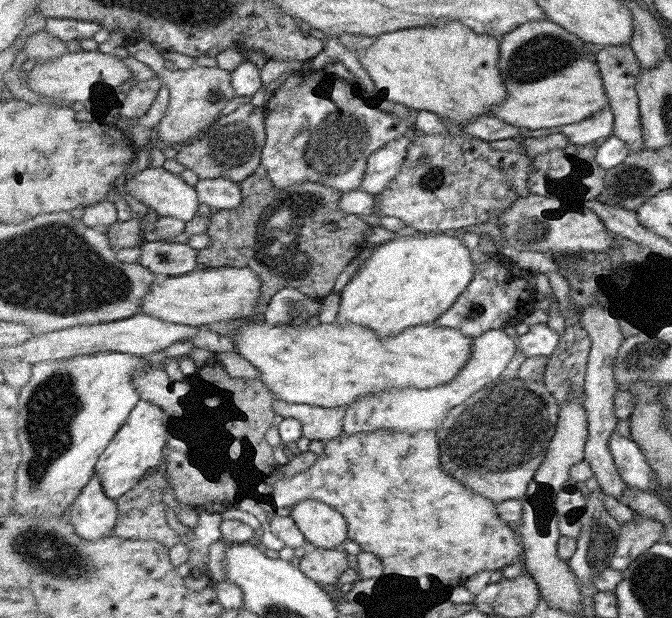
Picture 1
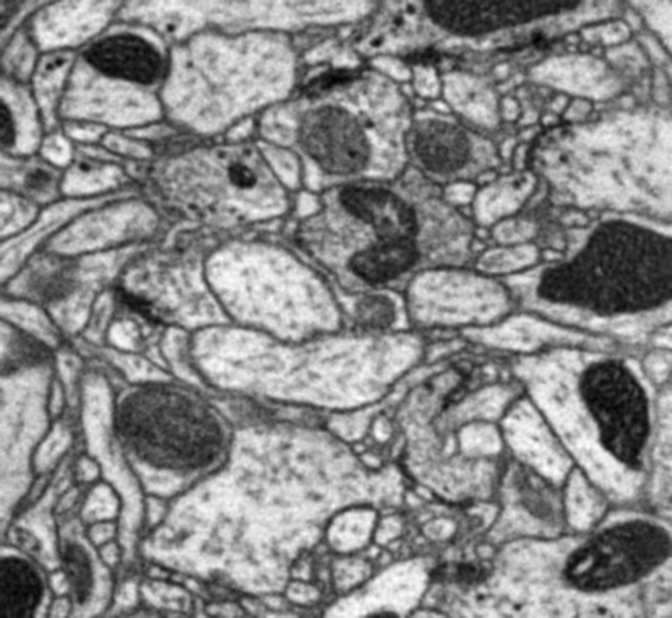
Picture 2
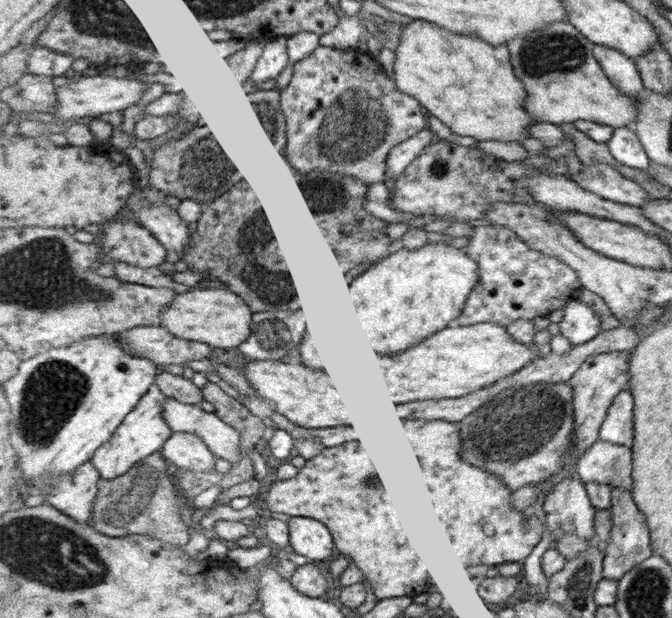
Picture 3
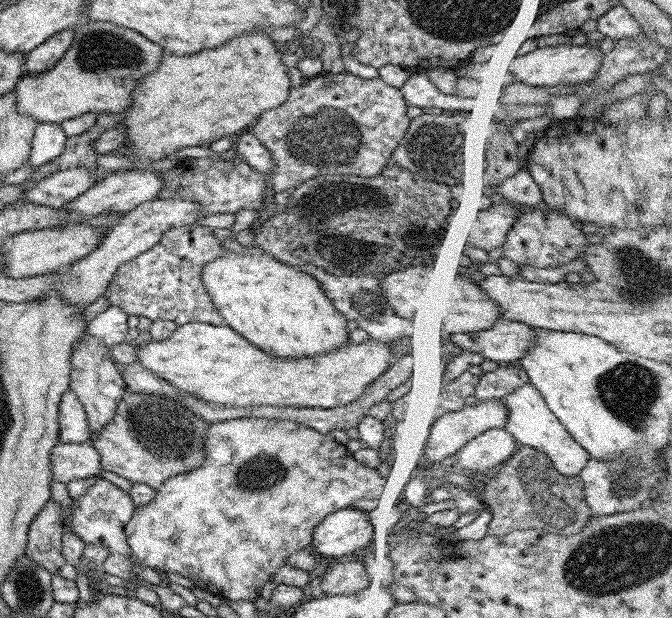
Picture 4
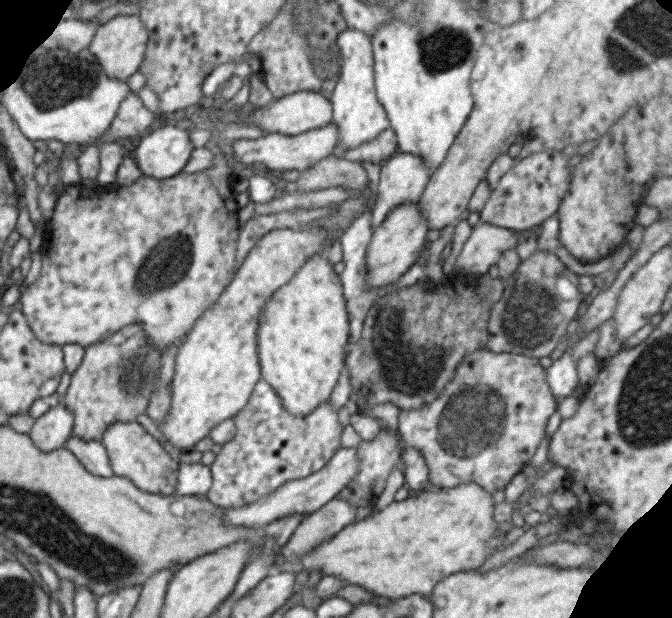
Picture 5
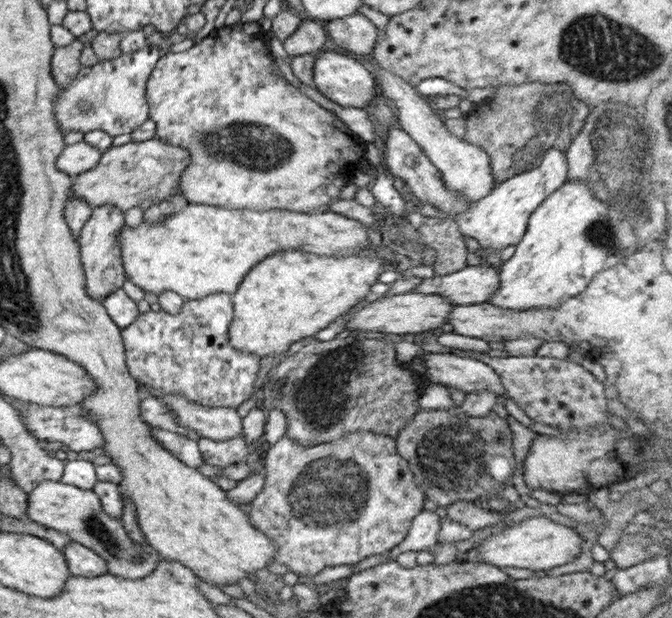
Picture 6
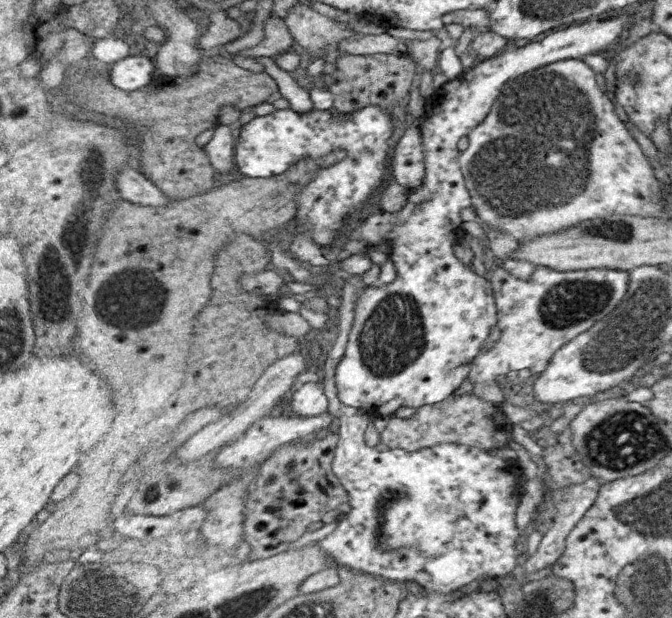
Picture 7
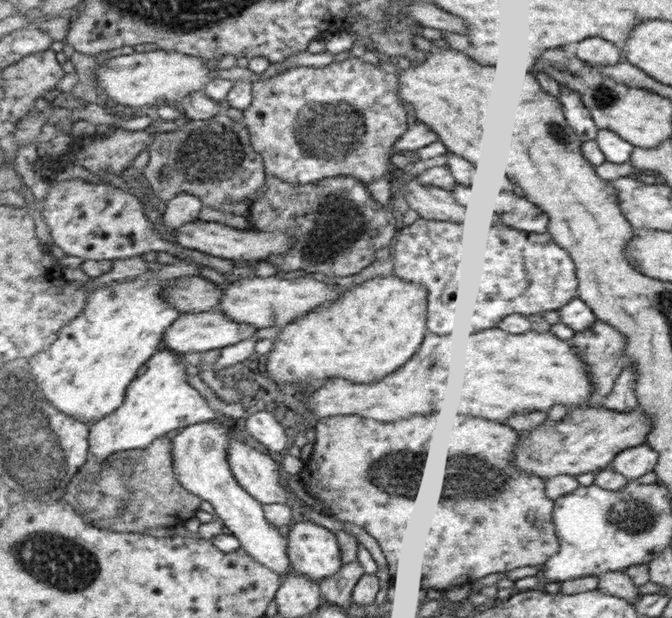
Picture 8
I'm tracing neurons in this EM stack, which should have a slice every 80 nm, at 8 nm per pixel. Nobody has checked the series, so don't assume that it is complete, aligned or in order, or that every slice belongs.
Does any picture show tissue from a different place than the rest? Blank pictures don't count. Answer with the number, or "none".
7

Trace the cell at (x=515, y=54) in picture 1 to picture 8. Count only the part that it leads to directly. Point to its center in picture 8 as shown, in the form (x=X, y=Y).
(x=645, y=120)

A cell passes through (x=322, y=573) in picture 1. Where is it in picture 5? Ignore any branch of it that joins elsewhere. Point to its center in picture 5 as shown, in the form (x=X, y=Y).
(x=131, y=118)

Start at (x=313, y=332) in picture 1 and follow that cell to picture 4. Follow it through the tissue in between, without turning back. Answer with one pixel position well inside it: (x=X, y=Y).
(x=213, y=363)

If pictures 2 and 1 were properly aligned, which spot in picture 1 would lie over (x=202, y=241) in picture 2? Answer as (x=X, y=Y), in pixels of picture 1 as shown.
(x=469, y=241)

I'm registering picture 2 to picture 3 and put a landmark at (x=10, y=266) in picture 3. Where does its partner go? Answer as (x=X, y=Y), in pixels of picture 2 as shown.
(x=657, y=254)

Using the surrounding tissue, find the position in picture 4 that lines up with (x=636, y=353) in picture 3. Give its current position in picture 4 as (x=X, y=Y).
(x=61, y=360)

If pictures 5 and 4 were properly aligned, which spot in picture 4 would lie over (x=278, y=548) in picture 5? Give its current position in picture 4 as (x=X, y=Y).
(x=98, y=212)

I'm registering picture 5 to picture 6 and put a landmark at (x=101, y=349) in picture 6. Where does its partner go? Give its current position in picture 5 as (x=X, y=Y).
(x=208, y=526)

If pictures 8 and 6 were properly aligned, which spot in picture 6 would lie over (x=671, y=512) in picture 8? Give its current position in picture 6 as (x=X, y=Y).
(x=50, y=111)

